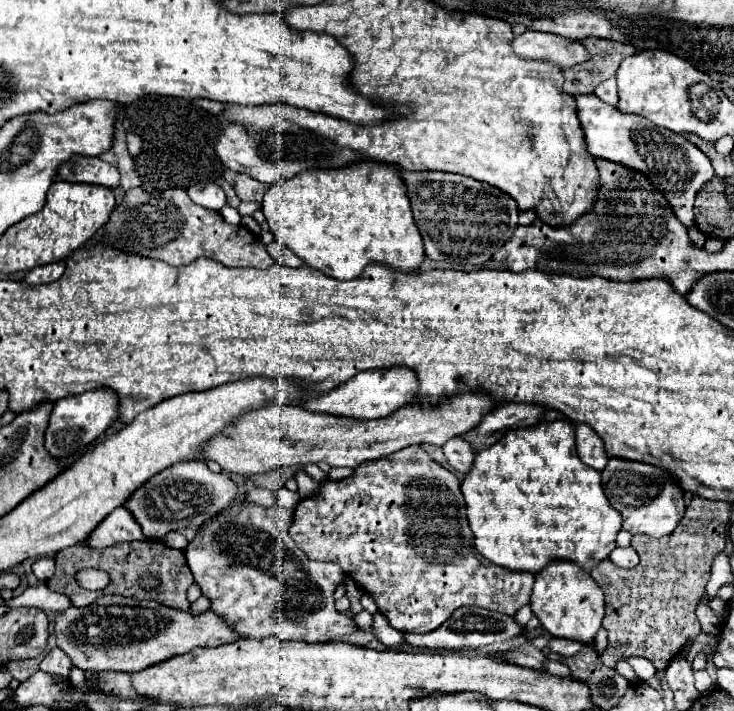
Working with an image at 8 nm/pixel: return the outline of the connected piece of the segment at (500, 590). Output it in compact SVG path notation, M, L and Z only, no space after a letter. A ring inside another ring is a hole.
M418 445L364 463L348 479L320 483L316 495L304 497L296 505L290 537L310 559L340 565L346 577L376 601L390 625L406 633L430 633L464 605L514 615L532 593L532 573L508 571L476 553L458 477L432 461Z

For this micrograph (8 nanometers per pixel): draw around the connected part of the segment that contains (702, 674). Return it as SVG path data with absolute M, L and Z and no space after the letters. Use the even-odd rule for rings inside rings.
M706 669L694 671L694 679L696 679L696 689L700 693L706 693L706 691L710 691L714 687L714 683L712 683L712 679L710 679L710 675L708 675Z

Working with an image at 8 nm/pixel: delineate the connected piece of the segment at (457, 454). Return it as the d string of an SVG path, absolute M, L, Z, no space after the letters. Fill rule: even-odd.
M452 437L452 441L442 445L442 451L444 451L444 457L448 459L448 463L456 471L462 471L462 473L466 473L474 461L472 447L462 437Z

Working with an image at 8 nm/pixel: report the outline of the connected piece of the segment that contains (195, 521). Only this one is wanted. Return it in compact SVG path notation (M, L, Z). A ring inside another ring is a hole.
M204 461L176 463L156 477L146 481L130 499L128 509L140 523L146 537L162 539L170 531L180 531L184 527L200 527L204 521L224 513L234 505L240 495L240 487L230 479L226 471L214 473Z

